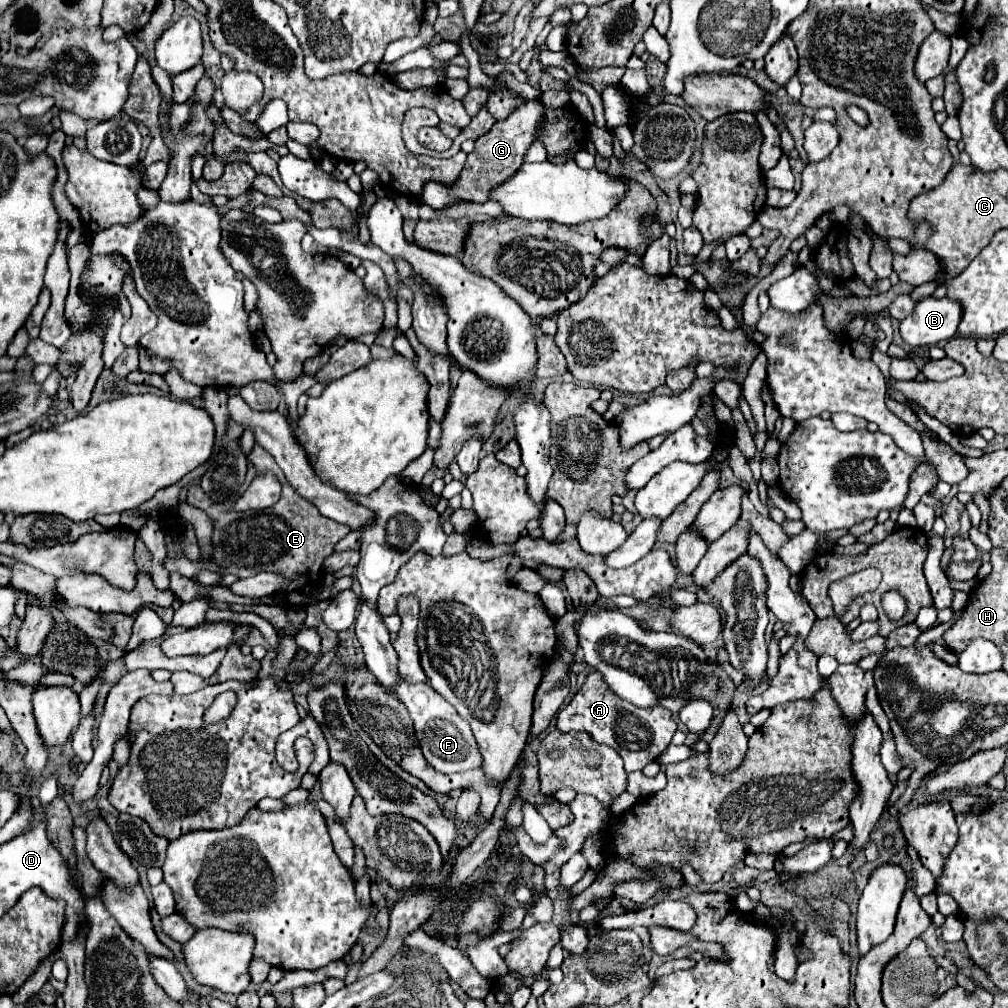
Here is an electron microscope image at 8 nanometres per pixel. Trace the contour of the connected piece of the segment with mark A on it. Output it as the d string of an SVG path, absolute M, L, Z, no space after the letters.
M593 671L585 677L583 687L577 691L577 695L571 699L571 703L557 713L555 723L559 733L571 733L571 731L585 731L591 735L593 741L613 747L621 759L625 761L625 771L641 771L647 763L655 761L655 757L671 743L677 723L673 719L673 713L665 707L637 707L621 697L617 697L605 683L603 675L599 671Z

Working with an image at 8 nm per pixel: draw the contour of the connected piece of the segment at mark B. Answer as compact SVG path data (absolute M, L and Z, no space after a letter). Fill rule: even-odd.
M927 297L919 301L909 317L901 321L901 337L907 345L935 345L947 341L957 333L957 325L963 317L959 301L943 297Z

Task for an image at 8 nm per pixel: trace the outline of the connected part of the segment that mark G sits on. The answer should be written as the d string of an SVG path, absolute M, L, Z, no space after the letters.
M525 101L523 105L519 105L513 115L509 115L503 121L497 121L485 137L479 137L475 141L475 149L467 155L467 163L465 163L463 171L459 173L459 179L451 187L438 182L428 182L421 194L421 202L425 202L429 207L435 207L435 209L451 206L454 204L453 202L459 200L483 203L487 199L487 191L491 187L503 183L521 167L525 151L535 141L537 125L543 119L541 115L543 115L543 107L537 101Z

